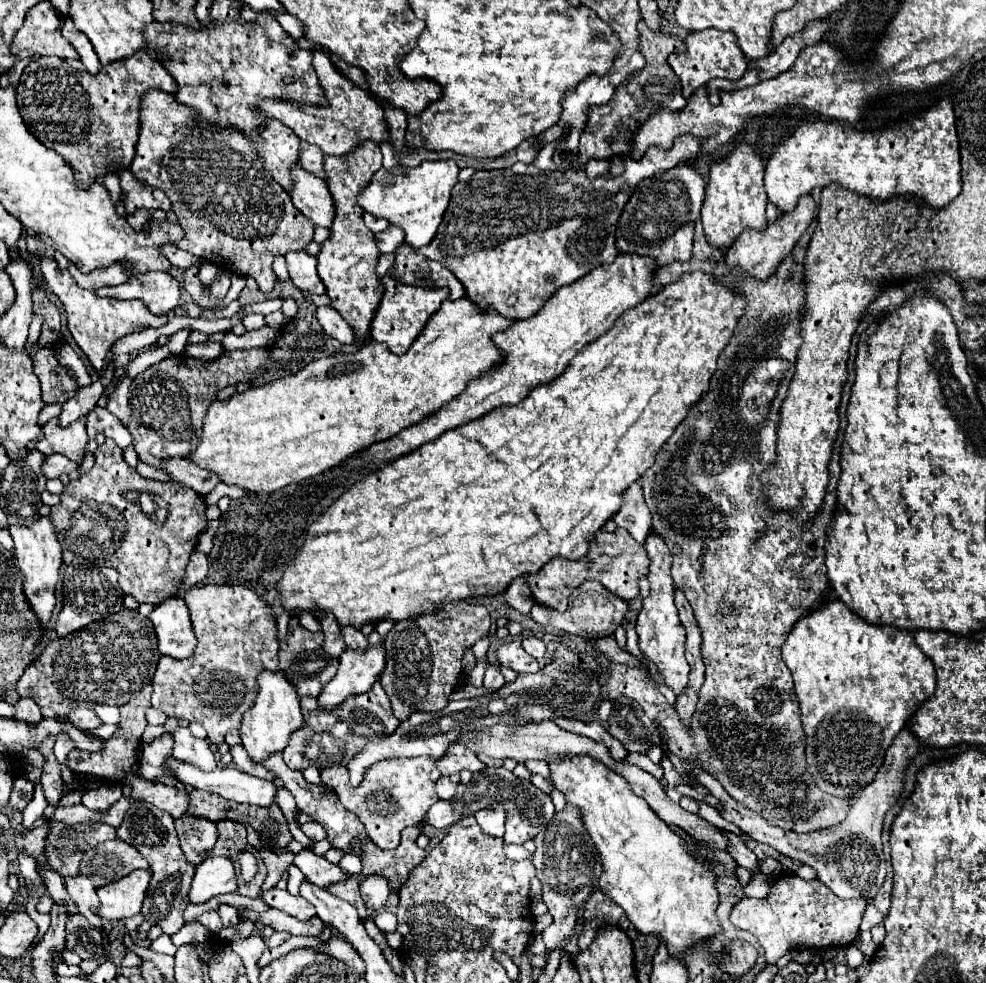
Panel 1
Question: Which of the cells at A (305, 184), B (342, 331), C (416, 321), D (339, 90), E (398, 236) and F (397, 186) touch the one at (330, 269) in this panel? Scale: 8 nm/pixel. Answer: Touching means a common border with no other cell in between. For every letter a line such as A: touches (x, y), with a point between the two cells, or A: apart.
A: touches (333, 202)
B: touches (344, 320)
C: touches (376, 309)
D: touches (354, 149)
E: touches (376, 244)
F: touches (365, 188)

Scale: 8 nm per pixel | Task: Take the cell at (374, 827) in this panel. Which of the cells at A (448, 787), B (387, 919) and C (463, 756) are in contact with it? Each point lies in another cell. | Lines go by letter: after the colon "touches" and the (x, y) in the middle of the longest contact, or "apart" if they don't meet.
A: touches (434, 788)
B: apart
C: touches (437, 768)

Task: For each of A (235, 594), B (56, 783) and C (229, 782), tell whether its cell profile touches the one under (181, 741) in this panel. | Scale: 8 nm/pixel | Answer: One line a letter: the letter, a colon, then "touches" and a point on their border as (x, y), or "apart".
A: touches (209, 743)
B: apart
C: touches (193, 764)

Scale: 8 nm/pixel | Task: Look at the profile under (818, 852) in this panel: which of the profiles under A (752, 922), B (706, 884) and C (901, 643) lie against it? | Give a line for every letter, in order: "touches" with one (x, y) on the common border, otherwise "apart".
A: touches (839, 896)
B: apart
C: touches (883, 759)

